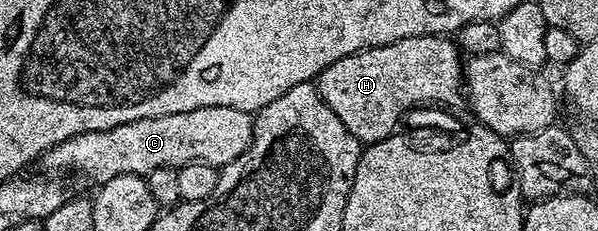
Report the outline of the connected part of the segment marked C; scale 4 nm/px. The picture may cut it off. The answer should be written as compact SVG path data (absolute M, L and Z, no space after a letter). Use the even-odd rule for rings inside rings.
M208 106L197 108L184 114L164 114L160 118L140 118L136 122L128 122L124 126L112 126L112 130L103 132L89 132L68 138L52 150L43 152L40 164L50 174L67 174L66 172L79 172L90 180L95 180L95 185L101 186L120 174L132 174L145 178L152 170L161 168L180 169L185 164L200 161L201 164L211 164L213 168L221 170L228 162L240 158L244 150L252 142L254 133L254 116L244 110L236 110L232 106Z

